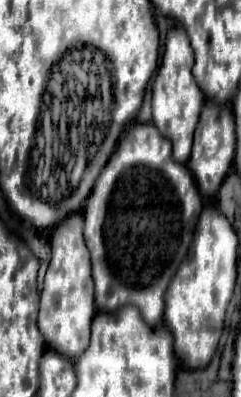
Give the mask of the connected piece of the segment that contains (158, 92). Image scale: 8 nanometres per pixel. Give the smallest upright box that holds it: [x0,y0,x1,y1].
[151,26,205,164]

